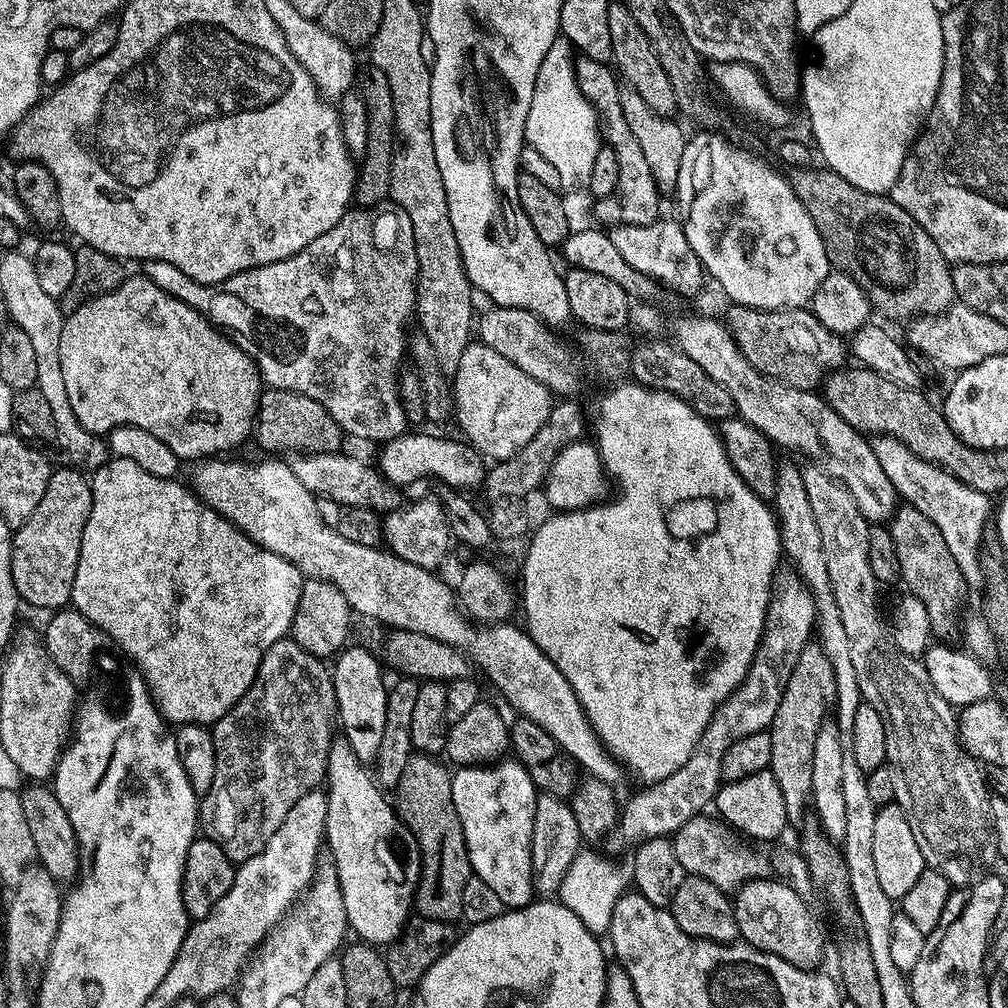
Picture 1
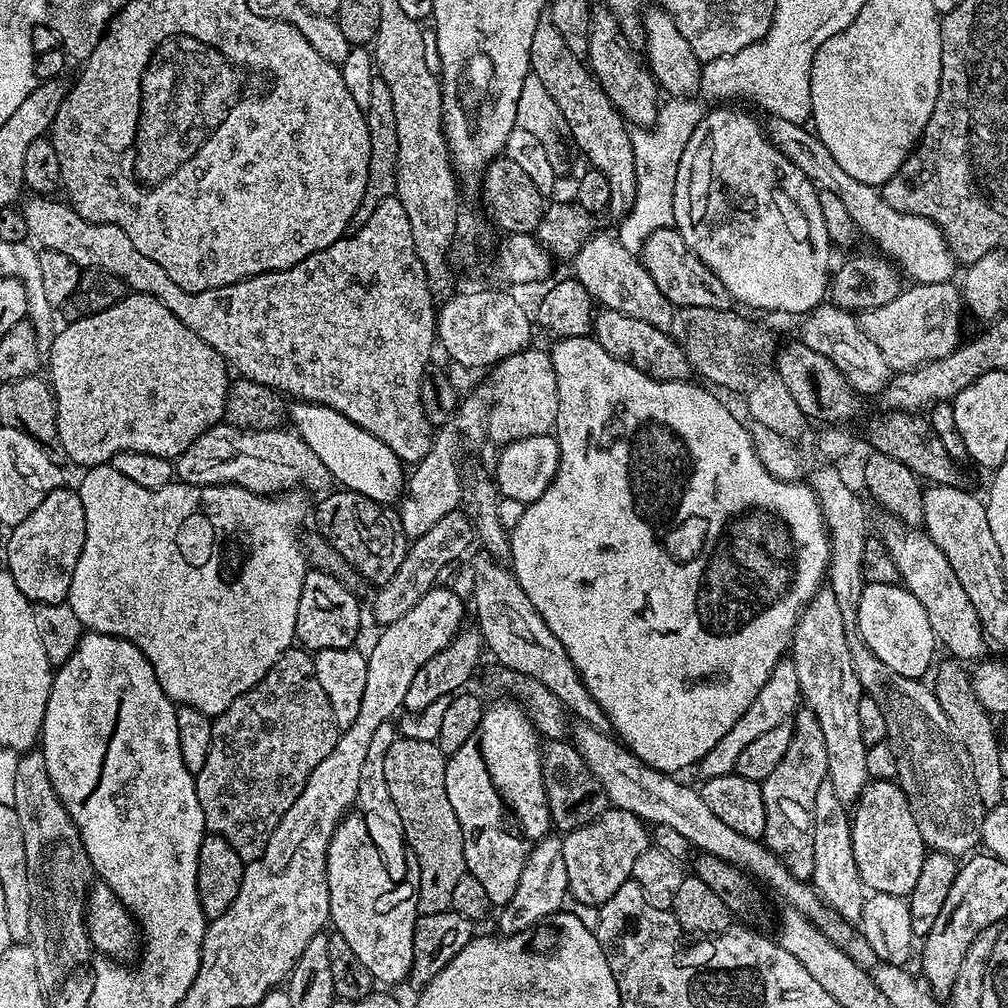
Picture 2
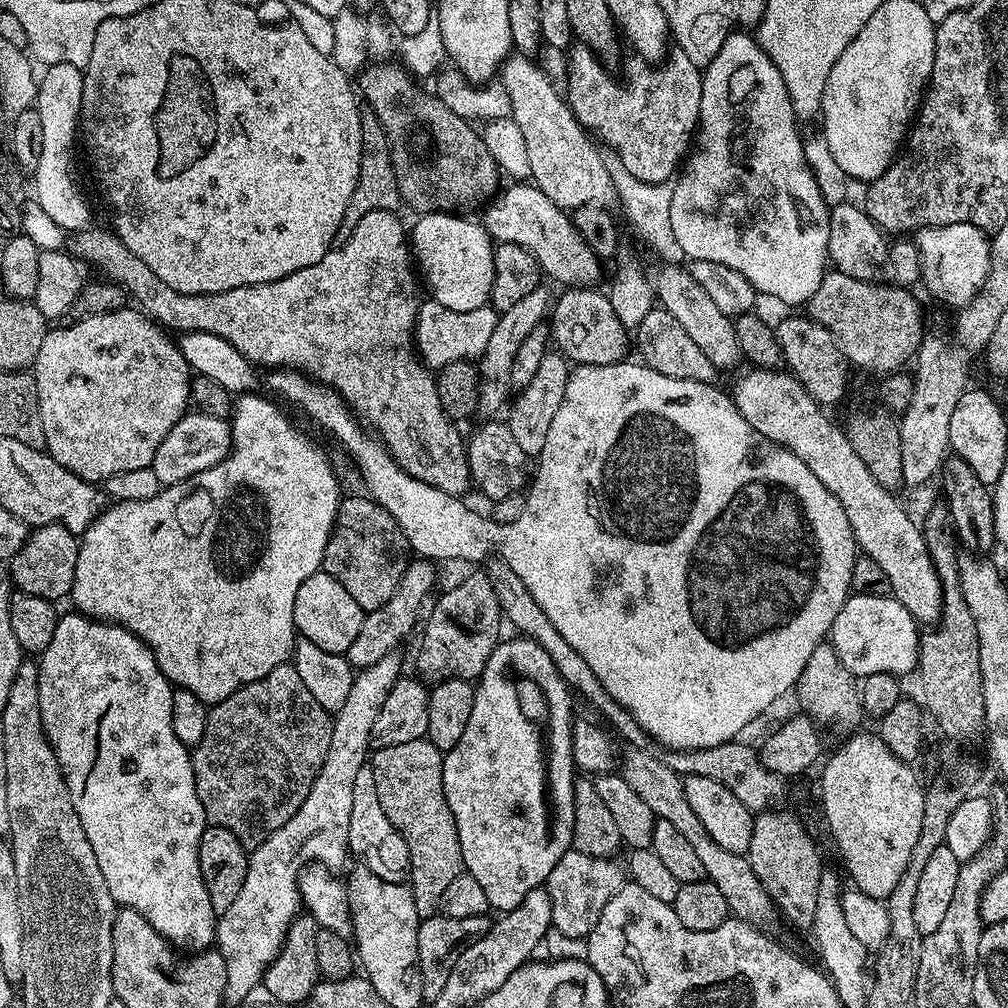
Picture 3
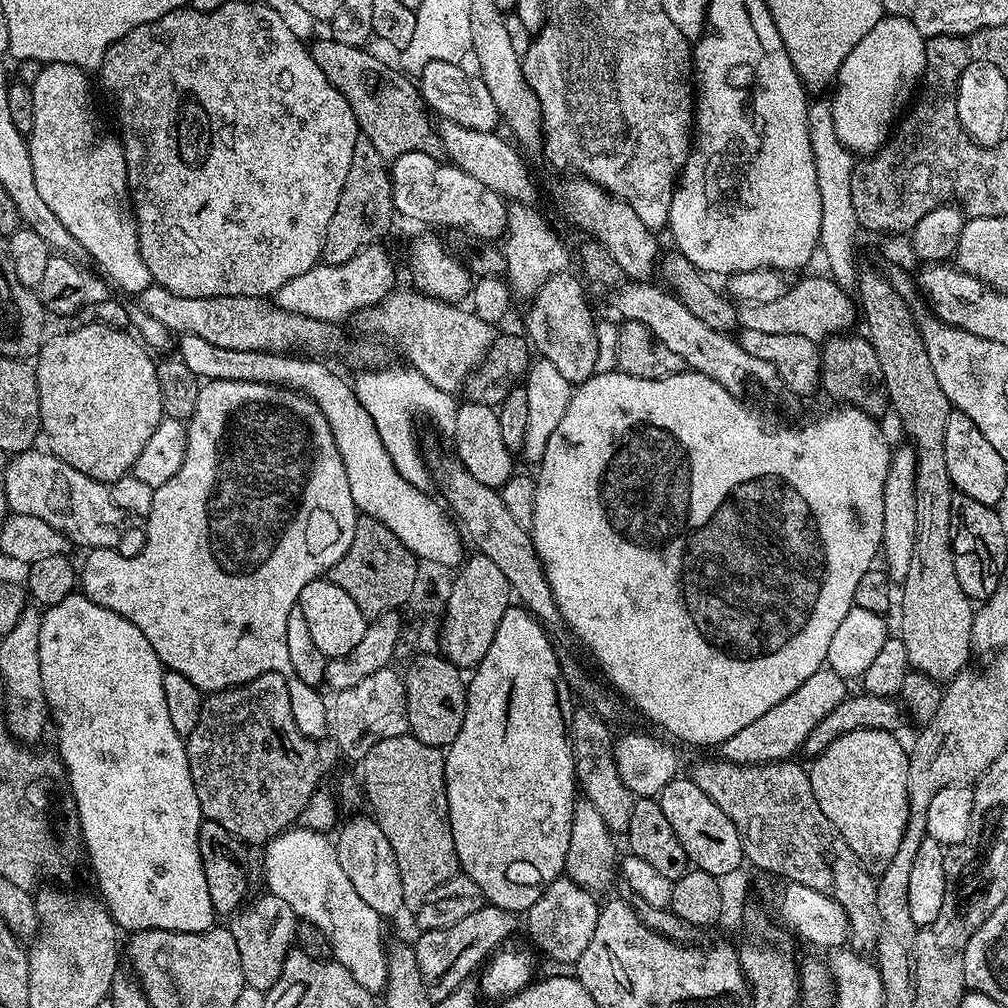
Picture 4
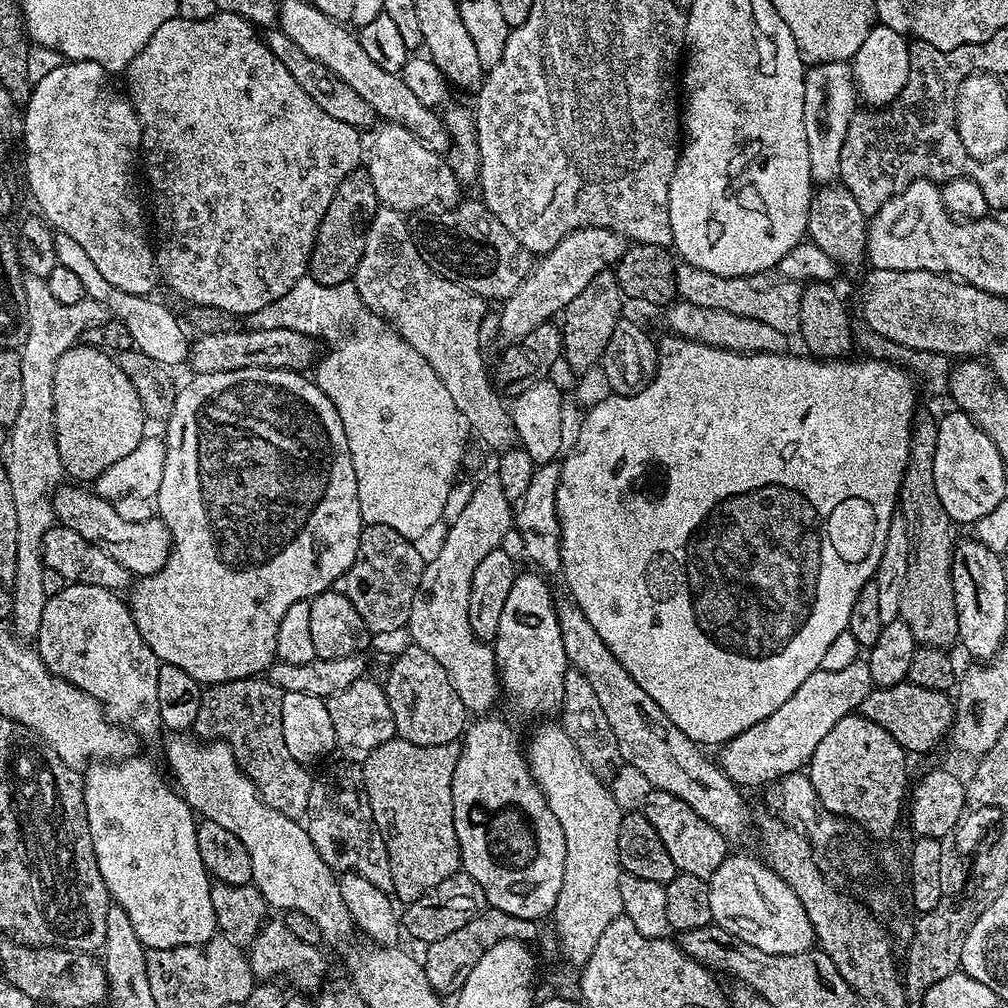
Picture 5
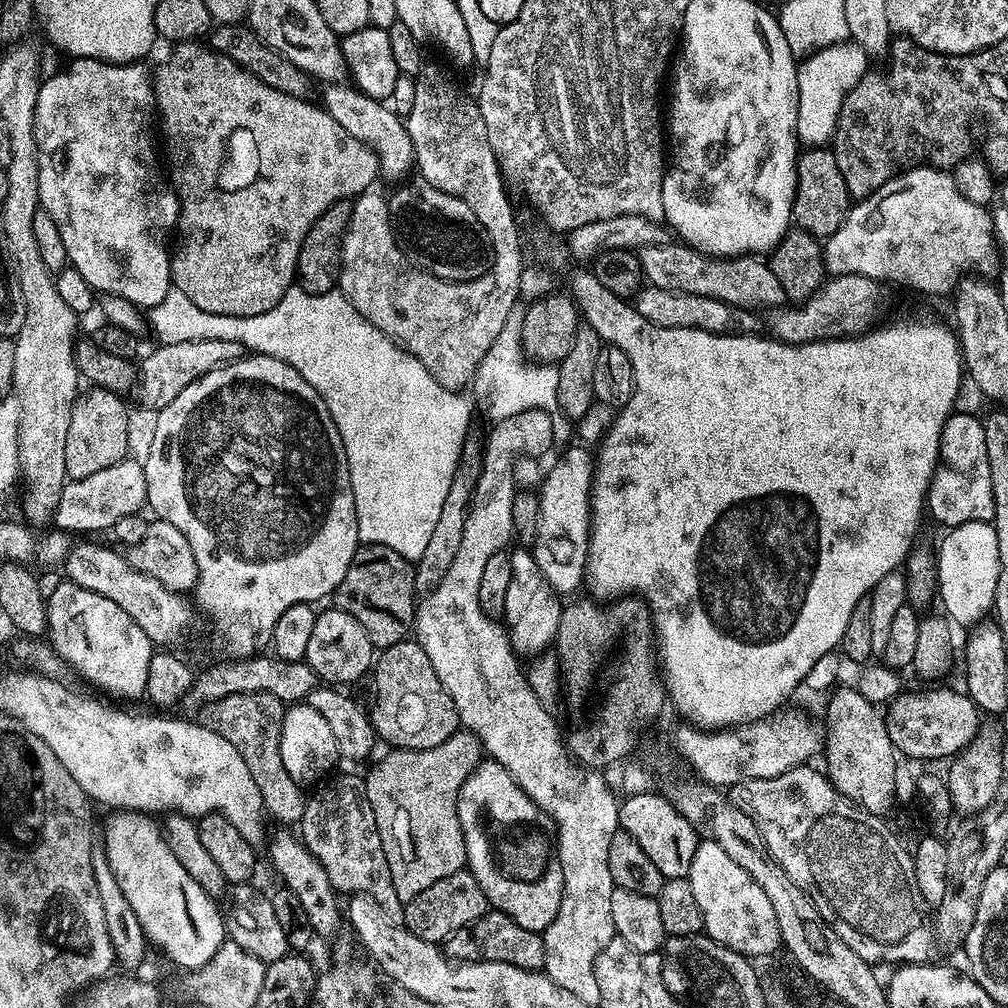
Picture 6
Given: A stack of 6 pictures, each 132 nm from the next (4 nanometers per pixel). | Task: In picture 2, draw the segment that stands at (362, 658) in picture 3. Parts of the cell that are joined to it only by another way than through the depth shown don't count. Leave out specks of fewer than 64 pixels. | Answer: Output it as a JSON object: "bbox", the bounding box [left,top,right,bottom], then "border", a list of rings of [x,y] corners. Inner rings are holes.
{"bbox":[372,510,474,626],"border":[[[457,510],[446,514],[446,518],[438,518],[426,534],[415,537],[408,545],[406,558],[402,558],[402,566],[398,566],[398,574],[390,578],[379,589],[380,592],[372,602],[372,616],[377,620],[380,626],[398,622],[406,610],[414,607],[414,602],[422,598],[437,583],[443,568],[448,568],[464,551],[468,548],[468,543],[473,543],[474,529],[470,523],[469,517],[463,511]]]}

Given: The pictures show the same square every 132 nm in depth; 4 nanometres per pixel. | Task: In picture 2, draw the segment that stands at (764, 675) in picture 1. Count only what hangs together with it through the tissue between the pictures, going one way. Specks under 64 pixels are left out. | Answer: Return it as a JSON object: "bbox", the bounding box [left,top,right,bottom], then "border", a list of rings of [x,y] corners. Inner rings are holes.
{"bbox":[562,658,801,906],"border":[[[791,658],[780,660],[774,666],[770,678],[766,678],[766,686],[762,686],[762,690],[758,690],[758,698],[754,698],[754,702],[750,702],[750,710],[746,710],[746,714],[742,714],[742,718],[738,718],[738,722],[734,722],[734,726],[730,726],[730,730],[726,730],[726,735],[718,741],[718,746],[714,746],[714,750],[710,750],[701,758],[698,765],[701,777],[709,780],[719,776],[733,775],[742,750],[750,742],[754,742],[754,738],[766,734],[773,726],[778,726],[778,722],[792,720],[796,709],[801,707],[801,704],[798,675],[794,662]],[[612,806],[594,822],[573,832],[563,833],[562,839],[562,858],[566,858],[566,878],[571,899],[576,899],[580,904],[599,906],[606,903],[618,886],[632,879],[638,854],[650,846],[650,828],[634,813]]]}

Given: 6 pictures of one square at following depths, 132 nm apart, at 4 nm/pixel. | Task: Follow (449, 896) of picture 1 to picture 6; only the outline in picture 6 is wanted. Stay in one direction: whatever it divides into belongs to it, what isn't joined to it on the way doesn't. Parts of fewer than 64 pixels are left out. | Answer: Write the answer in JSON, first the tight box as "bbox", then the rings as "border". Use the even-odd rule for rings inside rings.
{"bbox":[365,730,482,902],"border":[[[457,730],[446,738],[446,742],[441,742],[439,746],[430,746],[430,750],[410,750],[409,748],[392,748],[388,753],[373,766],[372,770],[366,774],[365,788],[369,796],[370,806],[373,807],[374,818],[377,820],[378,834],[382,838],[382,849],[385,851],[386,859],[390,864],[390,873],[394,882],[394,889],[398,892],[401,900],[407,902],[422,894],[422,890],[430,890],[434,882],[442,882],[442,878],[450,878],[450,874],[461,871],[467,865],[468,855],[466,854],[466,838],[462,834],[462,822],[458,816],[458,794],[466,782],[466,778],[476,769],[482,759],[482,749],[480,739],[467,730]]]}

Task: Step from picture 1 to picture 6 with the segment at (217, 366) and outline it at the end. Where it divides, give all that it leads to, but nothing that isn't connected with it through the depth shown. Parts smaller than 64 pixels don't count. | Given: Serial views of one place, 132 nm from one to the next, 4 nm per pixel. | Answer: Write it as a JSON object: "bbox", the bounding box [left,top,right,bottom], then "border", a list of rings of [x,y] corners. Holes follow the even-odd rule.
{"bbox":[66,387,128,480],"border":[[[93,387],[77,399],[70,414],[70,430],[66,430],[66,476],[81,480],[97,470],[106,470],[114,462],[122,462],[128,455],[128,408],[115,392]]]}

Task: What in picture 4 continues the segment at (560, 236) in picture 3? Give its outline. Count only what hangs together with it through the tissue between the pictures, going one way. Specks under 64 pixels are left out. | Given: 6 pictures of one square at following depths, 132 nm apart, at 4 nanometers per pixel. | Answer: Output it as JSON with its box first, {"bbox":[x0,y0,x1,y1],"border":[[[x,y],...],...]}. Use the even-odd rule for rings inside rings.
{"bbox":[390,150,509,242],"border":[[[417,150],[407,152],[391,161],[390,175],[392,178],[392,197],[397,213],[408,220],[417,220],[420,224],[437,224],[440,228],[461,228],[459,231],[464,234],[477,236],[479,240],[496,242],[505,235],[508,226],[509,205],[504,197],[498,195],[494,190],[482,186],[478,178],[466,174],[462,169],[451,162],[443,159],[435,160],[428,150]]]}

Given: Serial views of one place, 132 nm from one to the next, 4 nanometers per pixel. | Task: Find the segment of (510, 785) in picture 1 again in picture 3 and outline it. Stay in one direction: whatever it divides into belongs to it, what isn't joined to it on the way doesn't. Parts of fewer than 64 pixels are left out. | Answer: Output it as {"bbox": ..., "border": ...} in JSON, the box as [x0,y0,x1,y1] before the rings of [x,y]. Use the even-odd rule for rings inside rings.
{"bbox":[488,638,578,866],"border":[[[527,638],[515,639],[501,639],[488,660],[496,660],[496,664],[500,664],[500,676],[504,676],[504,680],[512,684],[512,692],[516,692],[516,708],[520,708],[520,716],[524,716],[524,720],[532,724],[532,732],[536,732],[536,740],[540,740],[540,772],[544,772],[544,840],[548,840],[548,856],[552,856],[552,865],[558,866],[561,858],[572,848],[574,830],[574,785],[578,779],[572,762],[574,696],[568,683],[558,674],[554,662],[550,662],[550,654],[546,654],[546,650],[538,646],[538,642]]]}

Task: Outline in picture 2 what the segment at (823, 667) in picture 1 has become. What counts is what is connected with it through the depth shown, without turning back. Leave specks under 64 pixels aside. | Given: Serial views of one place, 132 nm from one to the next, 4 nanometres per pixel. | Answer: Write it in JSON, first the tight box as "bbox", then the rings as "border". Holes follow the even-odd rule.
{"bbox":[760,706,828,881],"border":[[[801,706],[794,713],[790,746],[778,762],[776,769],[760,784],[762,802],[766,806],[766,830],[762,841],[786,866],[786,870],[795,879],[811,881],[814,874],[814,800],[818,798],[818,786],[822,786],[828,777],[828,759],[826,758],[826,738],[822,734],[822,726],[818,726],[818,718],[811,709]]]}

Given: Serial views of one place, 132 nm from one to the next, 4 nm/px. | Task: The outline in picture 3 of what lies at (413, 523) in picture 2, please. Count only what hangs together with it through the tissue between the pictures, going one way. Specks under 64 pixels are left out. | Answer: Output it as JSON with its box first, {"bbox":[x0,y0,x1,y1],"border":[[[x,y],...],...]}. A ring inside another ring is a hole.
{"bbox":[478,286,550,414],"border":[[[538,286],[530,294],[526,294],[526,298],[518,298],[518,302],[514,302],[514,306],[507,308],[505,312],[499,313],[499,320],[494,326],[493,333],[490,334],[490,342],[486,345],[486,350],[478,359],[478,371],[480,374],[480,407],[479,411],[492,412],[488,414],[496,414],[500,407],[507,405],[510,395],[513,391],[512,371],[514,370],[514,357],[518,355],[518,349],[521,348],[522,342],[526,342],[526,334],[530,334],[530,330],[534,330],[534,326],[545,323],[546,317],[550,312],[550,300],[548,304],[548,292],[544,286]]]}

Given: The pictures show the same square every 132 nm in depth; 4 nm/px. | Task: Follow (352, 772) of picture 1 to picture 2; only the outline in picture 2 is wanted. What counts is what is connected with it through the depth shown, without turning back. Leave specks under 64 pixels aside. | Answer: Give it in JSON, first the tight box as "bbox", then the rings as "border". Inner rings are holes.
{"bbox":[326,814,416,984],"border":[[[349,814],[334,830],[326,858],[330,910],[328,919],[335,935],[346,938],[350,950],[370,970],[373,981],[404,984],[414,962],[414,926],[416,925],[416,885],[390,878],[358,814]]]}

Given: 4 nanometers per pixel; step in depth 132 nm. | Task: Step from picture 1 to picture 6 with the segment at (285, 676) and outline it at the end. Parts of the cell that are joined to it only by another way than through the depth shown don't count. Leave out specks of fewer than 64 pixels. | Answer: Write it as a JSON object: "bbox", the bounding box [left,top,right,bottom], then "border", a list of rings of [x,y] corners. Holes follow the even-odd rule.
{"bbox":[199,692,307,825],"border":[[[255,692],[254,694],[230,694],[218,698],[214,702],[199,709],[199,723],[205,724],[214,734],[222,734],[238,754],[242,754],[242,762],[250,769],[254,782],[258,782],[258,790],[264,799],[264,807],[281,820],[281,825],[299,825],[306,810],[307,799],[305,789],[290,778],[285,763],[282,762],[282,726],[286,705],[283,700],[274,698],[274,694]]]}

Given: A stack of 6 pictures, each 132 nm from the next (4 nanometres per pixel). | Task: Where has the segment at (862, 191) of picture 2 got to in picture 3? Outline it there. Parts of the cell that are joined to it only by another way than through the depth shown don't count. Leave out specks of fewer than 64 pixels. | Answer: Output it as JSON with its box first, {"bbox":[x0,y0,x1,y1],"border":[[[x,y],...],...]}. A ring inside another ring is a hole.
{"bbox":[914,224,992,310],"border":[[[931,224],[929,228],[919,229],[919,231],[915,233],[914,243],[920,255],[920,278],[923,287],[928,287],[928,292],[934,299],[941,300],[944,304],[949,304],[952,310],[959,310],[964,308],[965,305],[969,304],[971,300],[979,294],[980,288],[988,277],[988,271],[992,269],[992,245],[990,243],[989,233],[985,231],[985,229],[974,226],[973,224]]]}

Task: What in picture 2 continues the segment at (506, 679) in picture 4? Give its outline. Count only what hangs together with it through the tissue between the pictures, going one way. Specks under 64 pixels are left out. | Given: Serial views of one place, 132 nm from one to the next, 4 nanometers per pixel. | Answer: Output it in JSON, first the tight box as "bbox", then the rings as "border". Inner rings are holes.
{"bbox":[446,744,524,906],"border":[[[472,744],[458,746],[458,750],[448,756],[446,794],[462,826],[467,875],[482,882],[493,906],[503,906],[514,898],[514,890],[518,890],[518,878],[522,878],[524,863],[520,860],[520,844],[516,844],[512,836],[496,832],[496,824],[500,824],[500,804],[496,804],[496,792],[492,792],[488,772],[484,772],[484,764],[480,764],[480,756],[476,756]],[[480,828],[484,828],[484,832],[480,832]]]}

